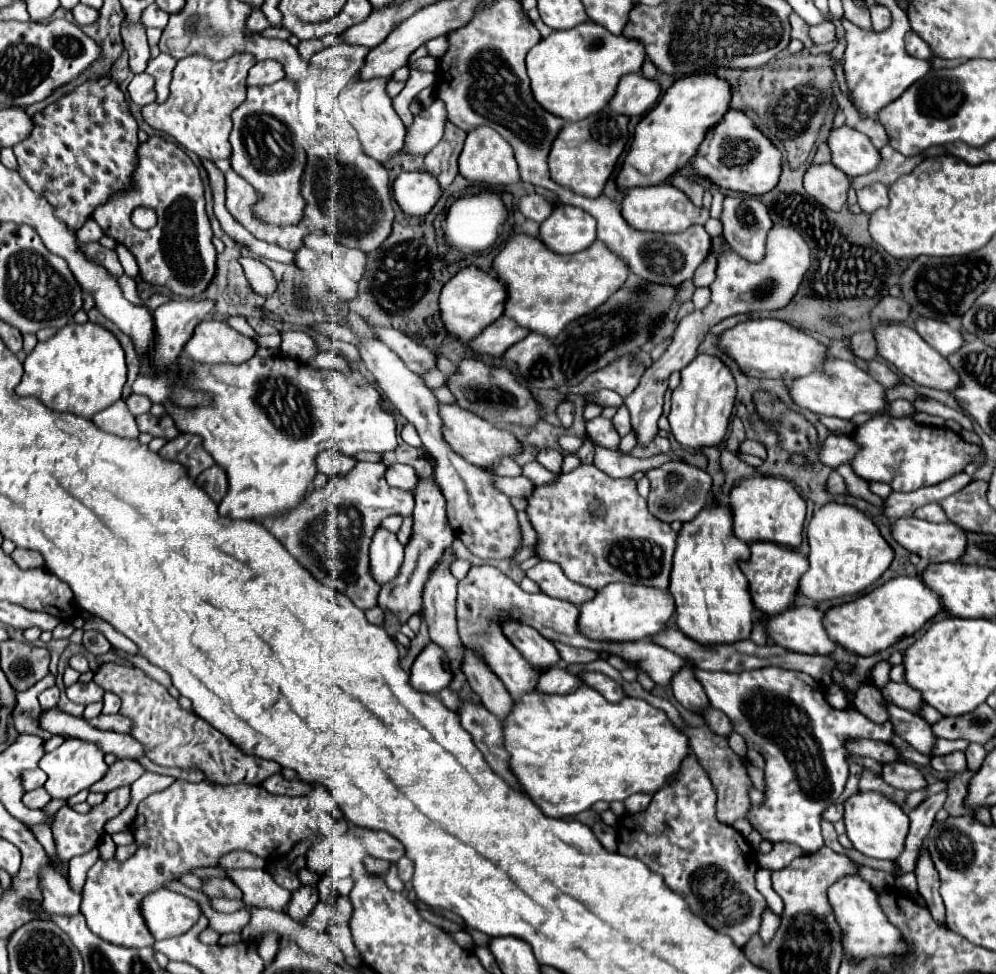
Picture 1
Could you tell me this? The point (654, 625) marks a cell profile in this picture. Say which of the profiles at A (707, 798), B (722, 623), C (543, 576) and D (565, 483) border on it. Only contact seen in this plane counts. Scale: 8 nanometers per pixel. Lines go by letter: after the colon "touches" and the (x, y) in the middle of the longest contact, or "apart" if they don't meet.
A: apart
B: touches (674, 603)
C: touches (589, 600)
D: touches (633, 584)

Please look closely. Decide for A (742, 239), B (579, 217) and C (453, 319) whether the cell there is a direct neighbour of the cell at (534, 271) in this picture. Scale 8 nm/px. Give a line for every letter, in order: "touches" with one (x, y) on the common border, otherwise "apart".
A: apart
B: touches (562, 253)
C: touches (505, 290)

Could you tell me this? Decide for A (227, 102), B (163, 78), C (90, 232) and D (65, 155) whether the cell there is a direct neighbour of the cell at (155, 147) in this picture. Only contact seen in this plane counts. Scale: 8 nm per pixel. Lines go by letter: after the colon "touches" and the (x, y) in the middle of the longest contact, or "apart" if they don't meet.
A: touches (171, 140)
B: apart
C: touches (98, 225)
D: touches (125, 191)

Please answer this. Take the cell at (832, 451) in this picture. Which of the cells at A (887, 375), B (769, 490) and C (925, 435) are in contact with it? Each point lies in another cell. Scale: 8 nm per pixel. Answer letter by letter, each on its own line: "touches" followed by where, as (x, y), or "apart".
A: apart
B: apart
C: touches (855, 444)

